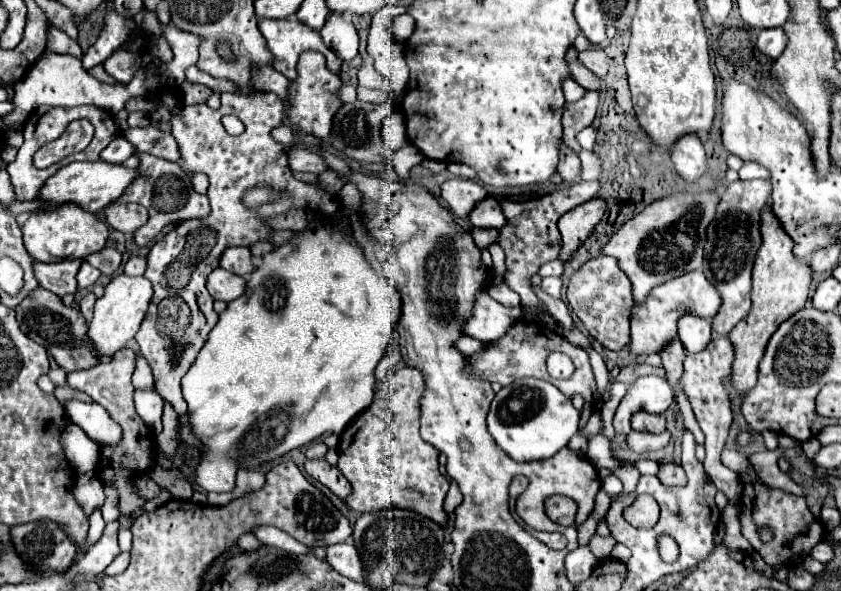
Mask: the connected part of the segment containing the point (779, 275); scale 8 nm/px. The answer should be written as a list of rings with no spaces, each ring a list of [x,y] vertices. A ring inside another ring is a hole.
[[[771,208],[761,212],[761,238],[763,244],[757,252],[753,266],[753,290],[751,290],[751,312],[745,320],[741,320],[731,332],[729,340],[735,348],[735,360],[731,368],[731,386],[739,392],[741,398],[757,384],[757,366],[763,358],[769,338],[777,330],[781,322],[785,322],[791,314],[801,310],[807,302],[807,292],[811,284],[811,268],[807,262],[795,258],[793,240],[781,228],[779,220],[773,216]]]

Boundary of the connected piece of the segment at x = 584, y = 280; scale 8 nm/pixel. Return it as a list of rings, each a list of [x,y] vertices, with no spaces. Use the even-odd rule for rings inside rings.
[[[593,258],[579,272],[575,272],[567,286],[567,300],[573,314],[585,324],[587,332],[605,348],[621,350],[629,344],[629,310],[633,308],[631,282],[627,274],[617,266],[615,258]]]

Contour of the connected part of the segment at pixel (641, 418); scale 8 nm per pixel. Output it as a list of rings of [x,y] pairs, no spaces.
[[[637,412],[631,418],[631,426],[633,426],[633,430],[659,434],[665,430],[665,416],[661,416],[661,414],[657,416],[657,414],[649,414],[649,412]]]

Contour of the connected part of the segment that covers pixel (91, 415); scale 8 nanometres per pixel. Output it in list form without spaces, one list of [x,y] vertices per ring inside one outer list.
[[[69,400],[65,402],[65,412],[91,440],[97,440],[99,444],[117,444],[121,440],[121,426],[99,404]]]

